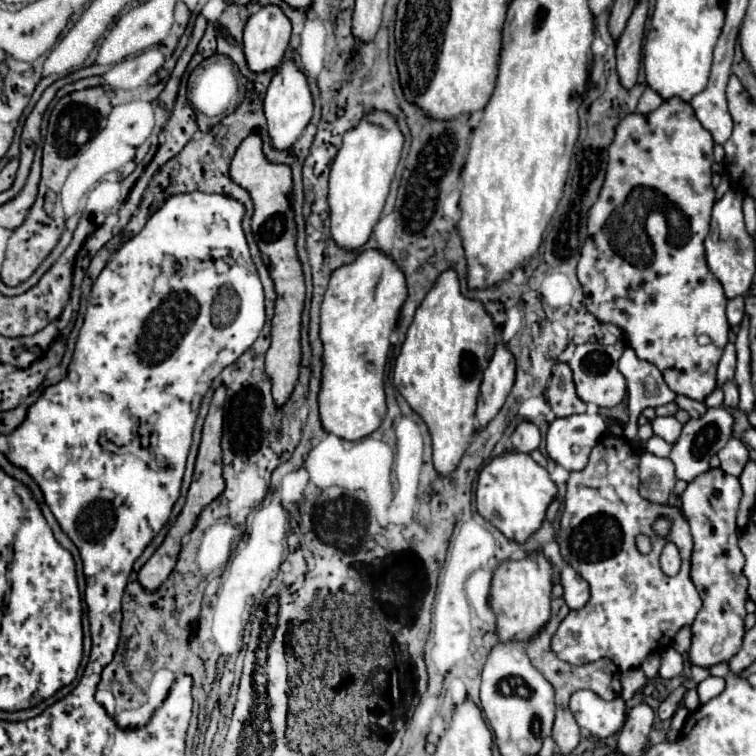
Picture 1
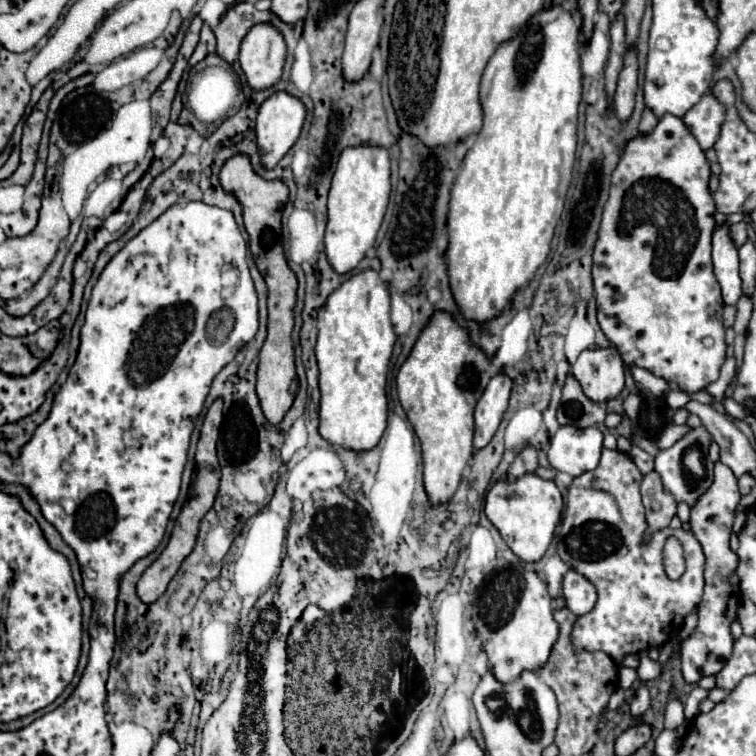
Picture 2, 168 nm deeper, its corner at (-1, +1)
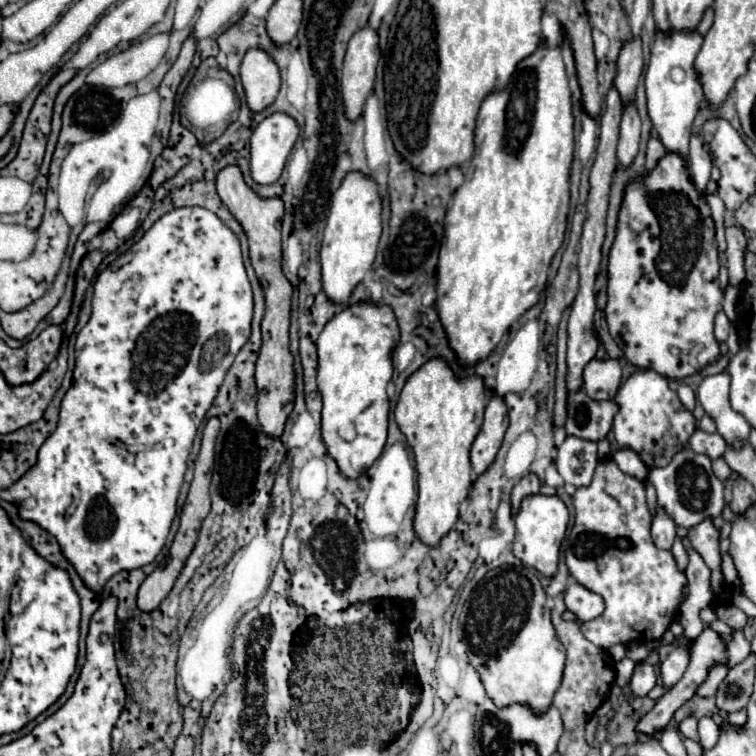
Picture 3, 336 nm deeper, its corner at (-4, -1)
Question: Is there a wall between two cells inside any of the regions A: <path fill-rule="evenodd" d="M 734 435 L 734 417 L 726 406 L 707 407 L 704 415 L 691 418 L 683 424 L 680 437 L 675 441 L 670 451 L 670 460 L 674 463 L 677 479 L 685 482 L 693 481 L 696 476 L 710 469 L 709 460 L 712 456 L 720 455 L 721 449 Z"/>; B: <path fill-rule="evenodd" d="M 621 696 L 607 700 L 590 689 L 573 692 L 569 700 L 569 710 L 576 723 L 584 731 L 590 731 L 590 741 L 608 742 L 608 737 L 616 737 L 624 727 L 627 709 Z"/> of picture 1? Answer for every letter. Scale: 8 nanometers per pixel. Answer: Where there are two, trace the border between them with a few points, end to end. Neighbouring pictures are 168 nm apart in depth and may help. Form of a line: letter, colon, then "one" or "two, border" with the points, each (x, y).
A: one
B: one

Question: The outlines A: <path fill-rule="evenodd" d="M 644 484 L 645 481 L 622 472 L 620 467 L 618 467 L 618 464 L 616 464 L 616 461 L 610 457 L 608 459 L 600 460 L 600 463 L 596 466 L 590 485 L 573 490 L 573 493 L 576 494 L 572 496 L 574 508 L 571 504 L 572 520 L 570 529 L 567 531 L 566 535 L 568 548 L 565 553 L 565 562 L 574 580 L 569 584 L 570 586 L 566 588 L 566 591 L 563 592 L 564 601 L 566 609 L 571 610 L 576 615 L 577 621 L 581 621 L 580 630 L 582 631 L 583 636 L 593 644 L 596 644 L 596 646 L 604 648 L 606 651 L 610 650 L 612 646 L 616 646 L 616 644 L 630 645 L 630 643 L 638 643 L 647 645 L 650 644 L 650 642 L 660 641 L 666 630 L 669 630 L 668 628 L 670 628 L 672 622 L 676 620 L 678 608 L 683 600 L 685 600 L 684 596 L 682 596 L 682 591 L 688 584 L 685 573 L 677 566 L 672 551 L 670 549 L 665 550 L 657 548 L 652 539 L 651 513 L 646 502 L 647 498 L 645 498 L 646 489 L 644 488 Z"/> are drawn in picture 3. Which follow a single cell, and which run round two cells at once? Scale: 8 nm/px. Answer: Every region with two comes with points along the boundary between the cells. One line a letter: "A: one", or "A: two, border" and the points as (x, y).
A: two, border (573, 580), (597, 593), (604, 604), (602, 613), (581, 622)

